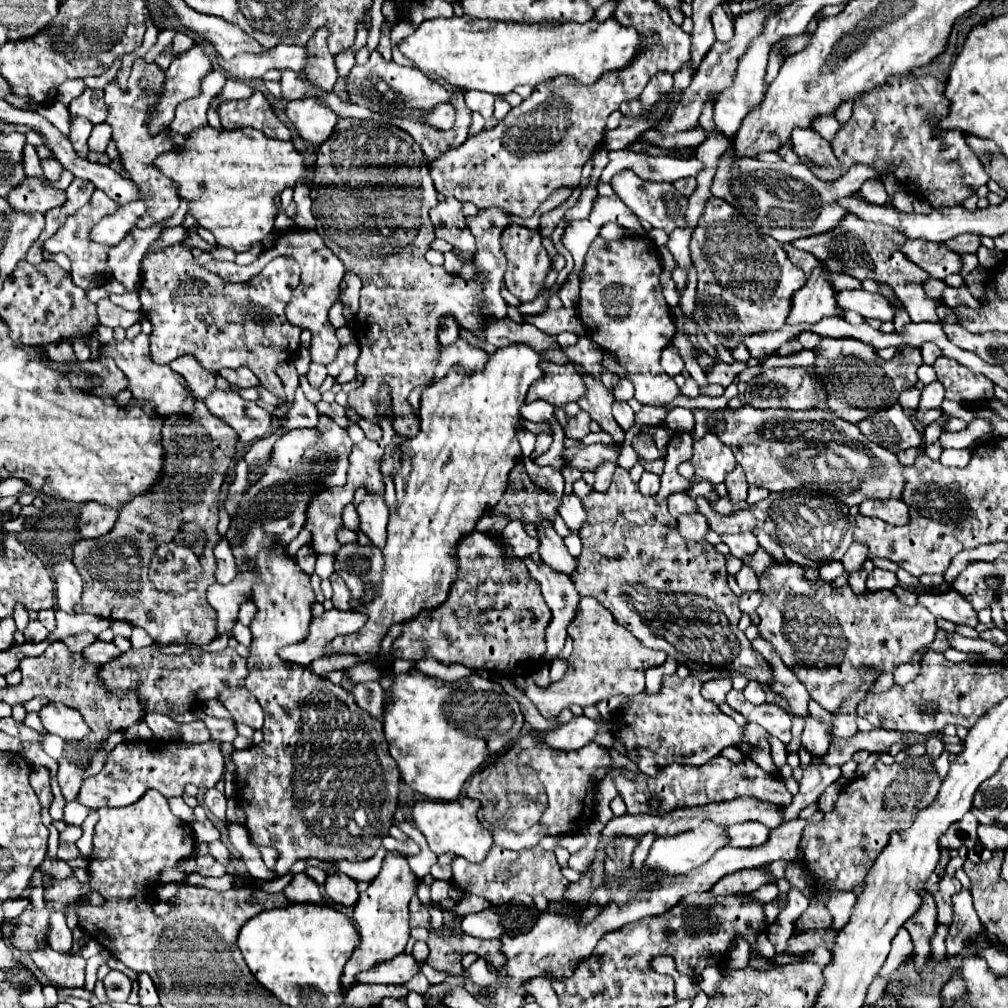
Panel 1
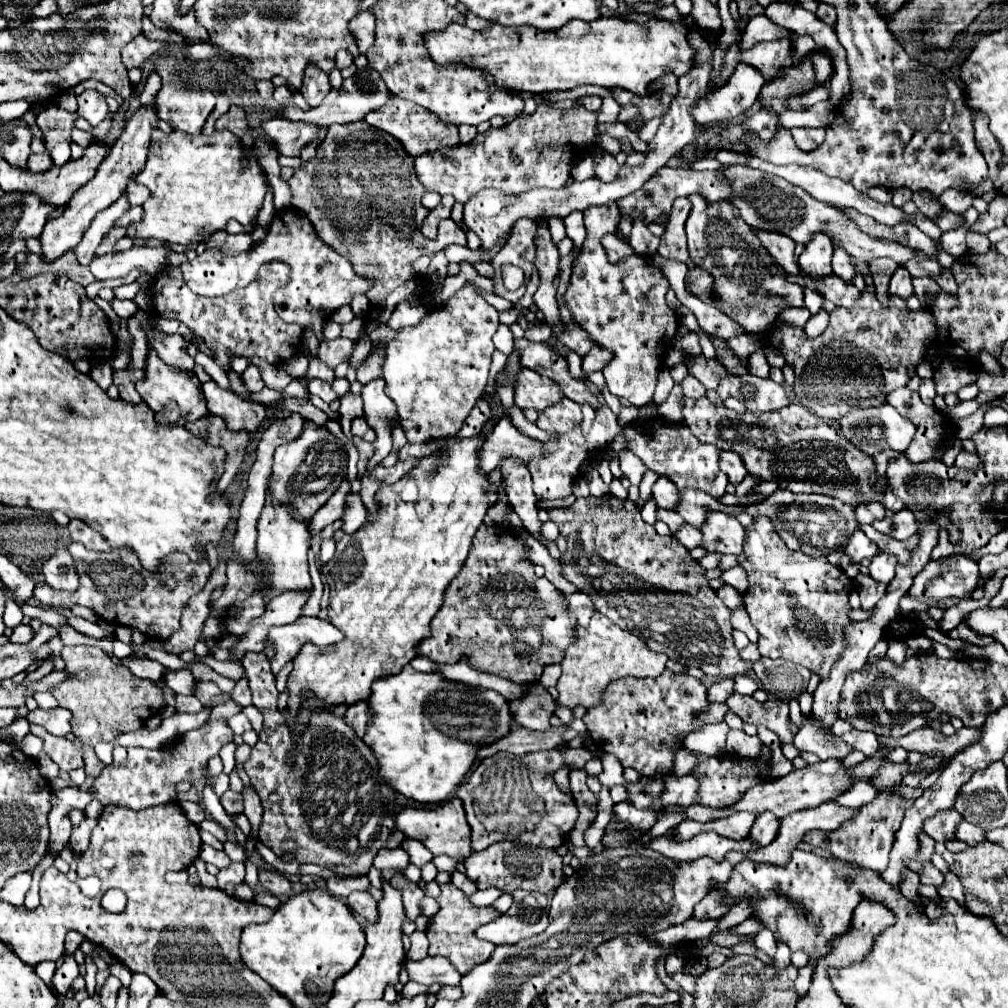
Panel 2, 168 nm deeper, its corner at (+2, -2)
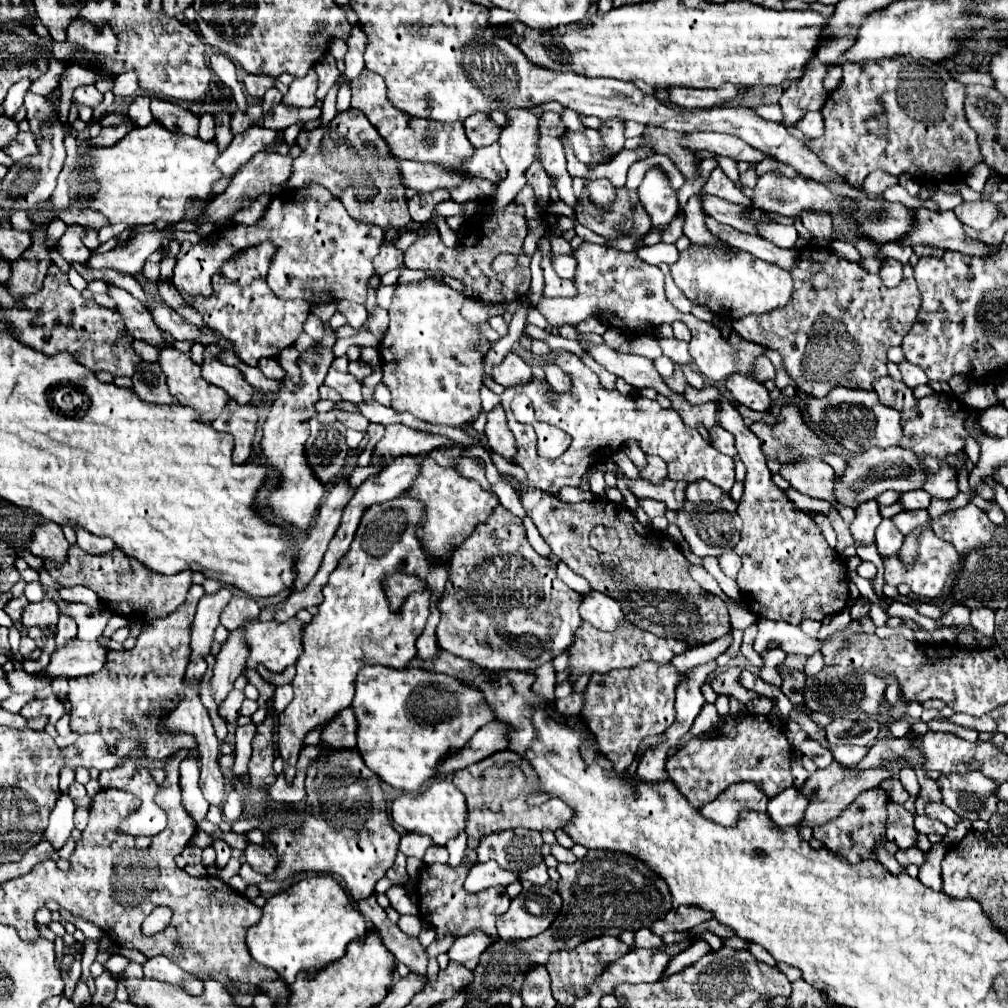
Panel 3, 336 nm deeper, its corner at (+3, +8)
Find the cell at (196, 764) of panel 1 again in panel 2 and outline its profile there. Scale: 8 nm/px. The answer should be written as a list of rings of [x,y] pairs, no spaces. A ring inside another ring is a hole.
[[[217,718],[207,722],[205,726],[183,734],[183,740],[171,742],[171,748],[147,750],[147,748],[123,748],[115,746],[113,764],[105,766],[105,770],[95,778],[91,786],[91,794],[103,806],[115,804],[131,810],[143,810],[149,806],[157,806],[170,801],[177,801],[175,784],[177,782],[195,782],[203,780],[203,766],[209,758],[217,756],[221,746],[233,740],[233,730],[229,728],[225,718]]]

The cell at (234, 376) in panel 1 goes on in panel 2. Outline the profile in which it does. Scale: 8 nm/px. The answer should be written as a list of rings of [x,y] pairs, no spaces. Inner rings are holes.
[[[249,366],[249,368],[245,370],[243,382],[245,382],[245,386],[247,386],[251,392],[261,392],[261,390],[265,388],[265,382],[263,382],[261,372],[259,372],[257,366]]]

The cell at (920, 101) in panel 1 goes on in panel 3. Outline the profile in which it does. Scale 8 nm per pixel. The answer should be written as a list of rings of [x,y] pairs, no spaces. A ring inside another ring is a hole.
[[[912,56],[882,58],[876,62],[844,62],[842,82],[828,94],[824,104],[826,132],[816,140],[804,140],[830,170],[840,174],[850,186],[862,188],[864,180],[874,170],[884,170],[892,176],[910,174],[916,178],[962,178],[972,166],[982,162],[982,154],[976,142],[976,132],[970,128],[964,114],[966,86],[950,76],[940,62],[916,60]]]

